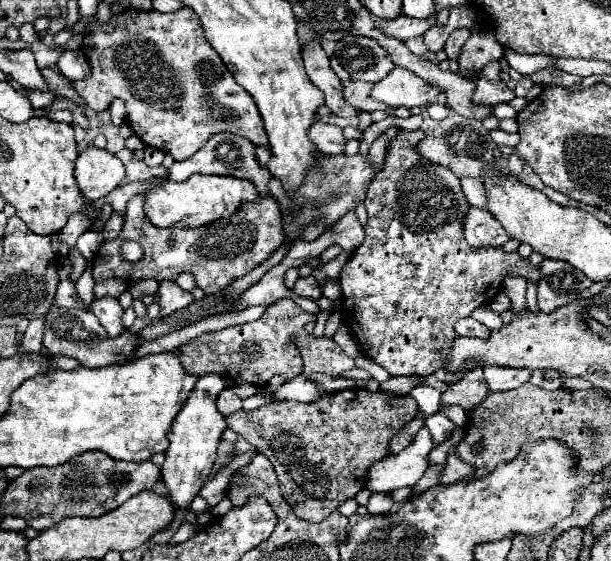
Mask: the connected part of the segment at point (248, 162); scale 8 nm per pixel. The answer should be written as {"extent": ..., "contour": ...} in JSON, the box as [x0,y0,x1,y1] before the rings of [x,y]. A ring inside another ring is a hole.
{"extent":[168,133,272,197],"contour":[[[216,133],[210,137],[210,141],[192,157],[184,159],[184,161],[174,161],[174,165],[168,169],[168,179],[172,181],[186,181],[190,175],[194,173],[208,173],[208,175],[248,175],[250,181],[254,181],[254,185],[258,187],[258,193],[266,197],[268,195],[268,181],[272,179],[268,169],[262,169],[256,163],[254,157],[254,145],[250,141],[244,141],[244,137],[236,137],[232,133]]]}

